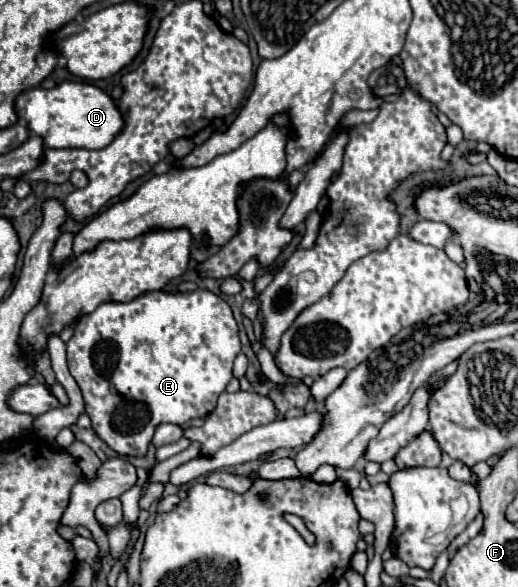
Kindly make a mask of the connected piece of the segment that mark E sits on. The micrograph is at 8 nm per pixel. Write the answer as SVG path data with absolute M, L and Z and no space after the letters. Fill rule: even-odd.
M201 288L195 290L195 292L175 292L175 294L157 290L157 292L145 292L131 302L103 302L91 314L85 314L79 320L71 340L67 342L67 366L69 366L71 376L75 378L75 382L81 388L85 414L91 418L91 428L95 430L95 434L111 450L115 450L121 456L143 456L147 452L147 446L149 446L149 442L153 438L153 432L159 424L165 424L165 422L183 424L183 422L189 422L193 418L205 418L215 408L217 396L225 390L225 386L229 384L229 380L233 376L231 374L233 360L239 352L241 352L241 342L239 342L239 334L237 334L237 322L235 322L233 312L231 312L231 308L225 300L221 300L219 296L215 296L209 290L201 292Z

